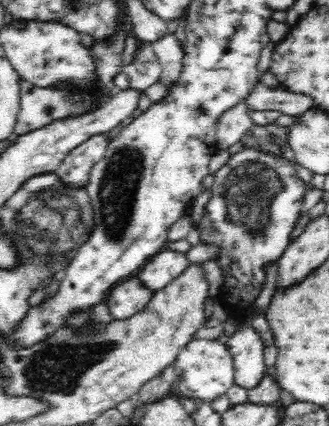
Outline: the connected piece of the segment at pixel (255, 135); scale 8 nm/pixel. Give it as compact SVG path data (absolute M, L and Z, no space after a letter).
M252 123L247 131L240 137L244 148L264 151L275 156L280 156L280 149L289 145L288 127L278 127L278 125L268 123L266 125L258 125Z

